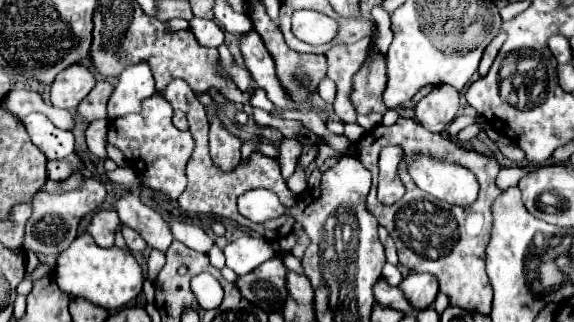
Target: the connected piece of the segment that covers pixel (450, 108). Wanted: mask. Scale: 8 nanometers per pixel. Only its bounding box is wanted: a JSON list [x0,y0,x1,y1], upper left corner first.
[414,86,458,132]

